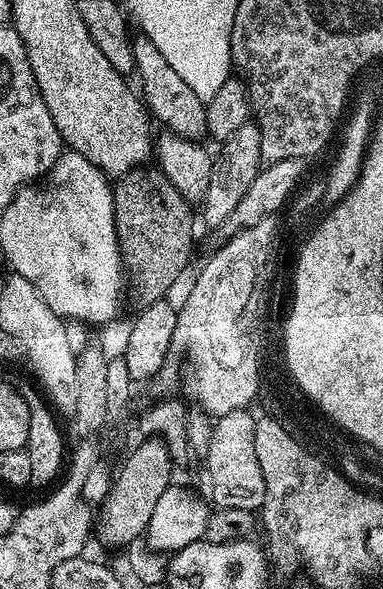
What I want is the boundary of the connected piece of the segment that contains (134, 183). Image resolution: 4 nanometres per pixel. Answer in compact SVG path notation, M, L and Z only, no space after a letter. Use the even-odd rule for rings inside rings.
M140 168L138 170L130 170L128 174L122 175L114 183L115 192L115 231L119 237L119 254L123 257L123 269L125 271L125 282L129 287L129 302L135 305L135 308L142 308L153 304L154 302L164 301L168 297L167 293L175 286L175 281L183 274L183 269L187 266L187 261L191 258L191 245L195 242L195 226L197 230L197 222L193 217L192 203L185 200L185 196L181 196L181 192L177 192L177 188L173 188L173 184L164 176L163 171L158 168Z

